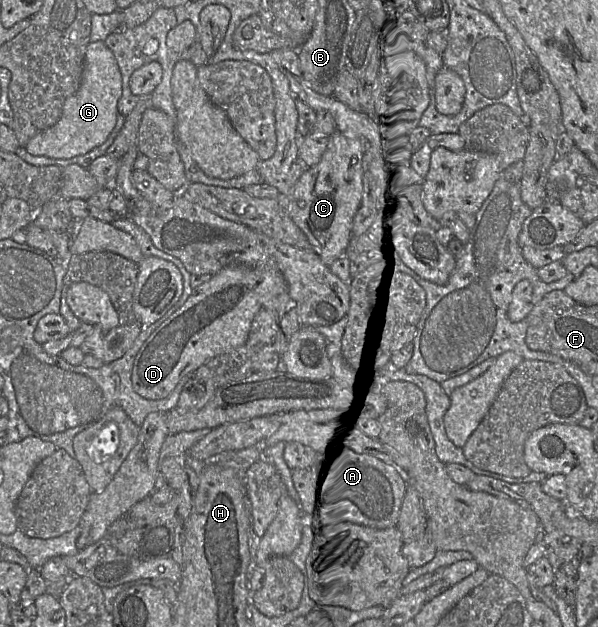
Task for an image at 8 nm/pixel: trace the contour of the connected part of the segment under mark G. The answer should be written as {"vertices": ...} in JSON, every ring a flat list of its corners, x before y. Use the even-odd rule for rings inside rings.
{"vertices":[[104,41,90,42,85,53,79,89,64,102,57,123,29,140,27,152,34,156,70,159,93,150,106,141,115,127,121,95,122,75,113,52]]}

